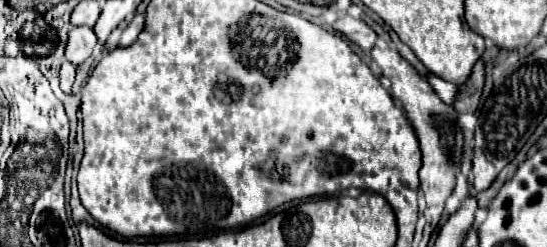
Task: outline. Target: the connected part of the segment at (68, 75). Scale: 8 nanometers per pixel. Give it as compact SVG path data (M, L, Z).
M63 61L63 65L61 65L61 89L65 93L71 93L73 81L75 81L75 65L69 61Z

